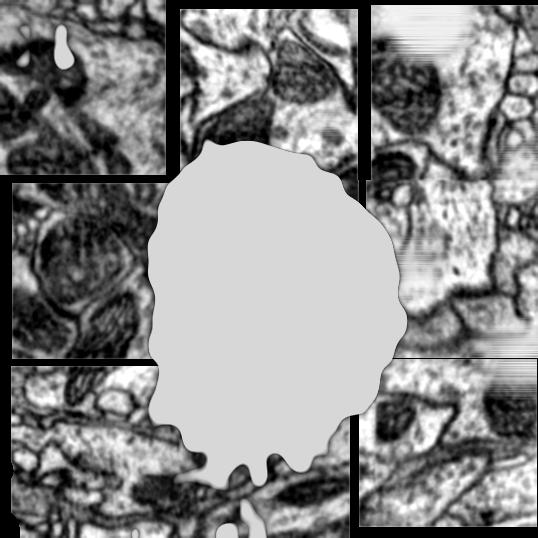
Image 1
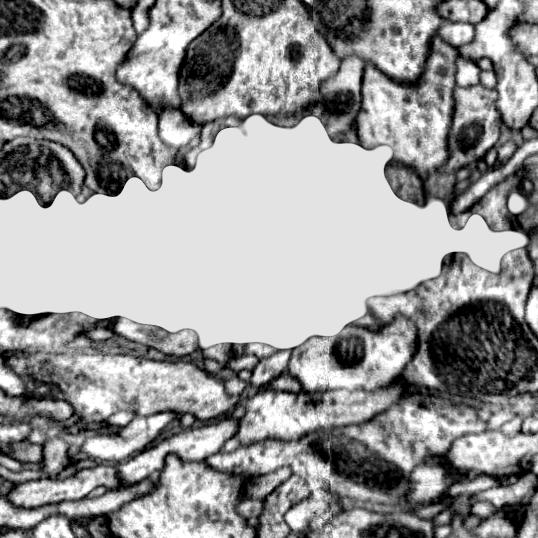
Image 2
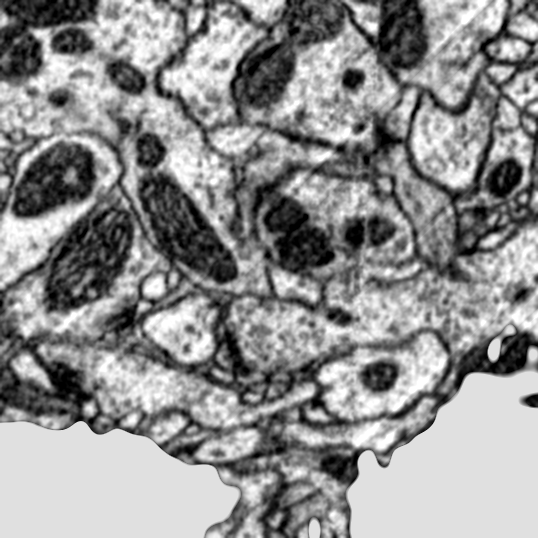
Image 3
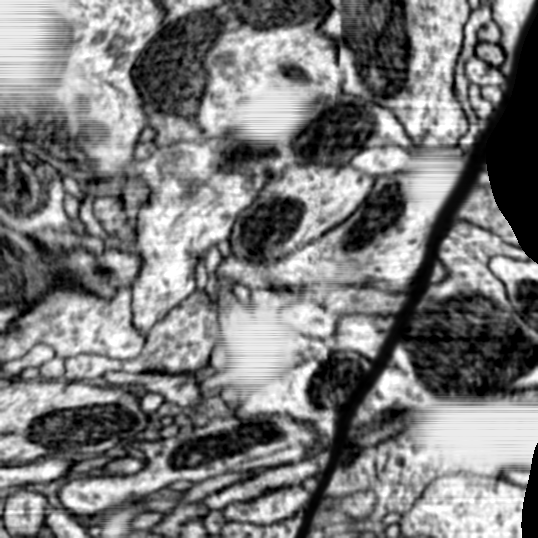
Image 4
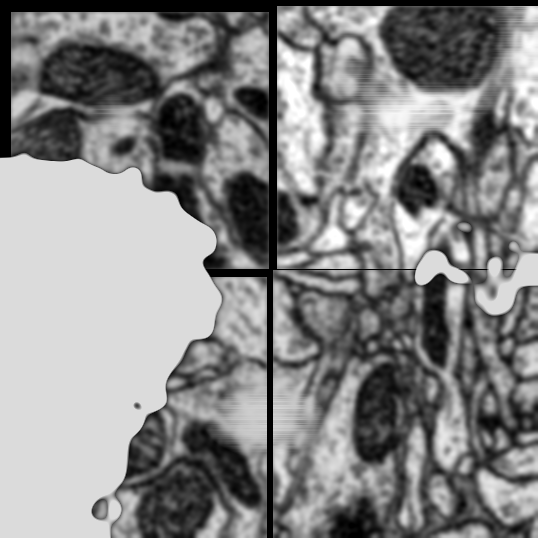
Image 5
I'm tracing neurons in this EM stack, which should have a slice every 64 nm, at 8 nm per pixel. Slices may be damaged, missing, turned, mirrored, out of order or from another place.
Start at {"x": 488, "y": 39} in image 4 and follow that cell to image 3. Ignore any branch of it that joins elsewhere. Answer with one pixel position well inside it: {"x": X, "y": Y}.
{"x": 520, "y": 25}

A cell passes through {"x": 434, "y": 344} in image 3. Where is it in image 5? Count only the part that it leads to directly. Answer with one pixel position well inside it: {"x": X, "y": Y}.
{"x": 423, "y": 189}

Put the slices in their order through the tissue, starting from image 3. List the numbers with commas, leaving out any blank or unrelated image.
3, 2, 1, 5, 4

